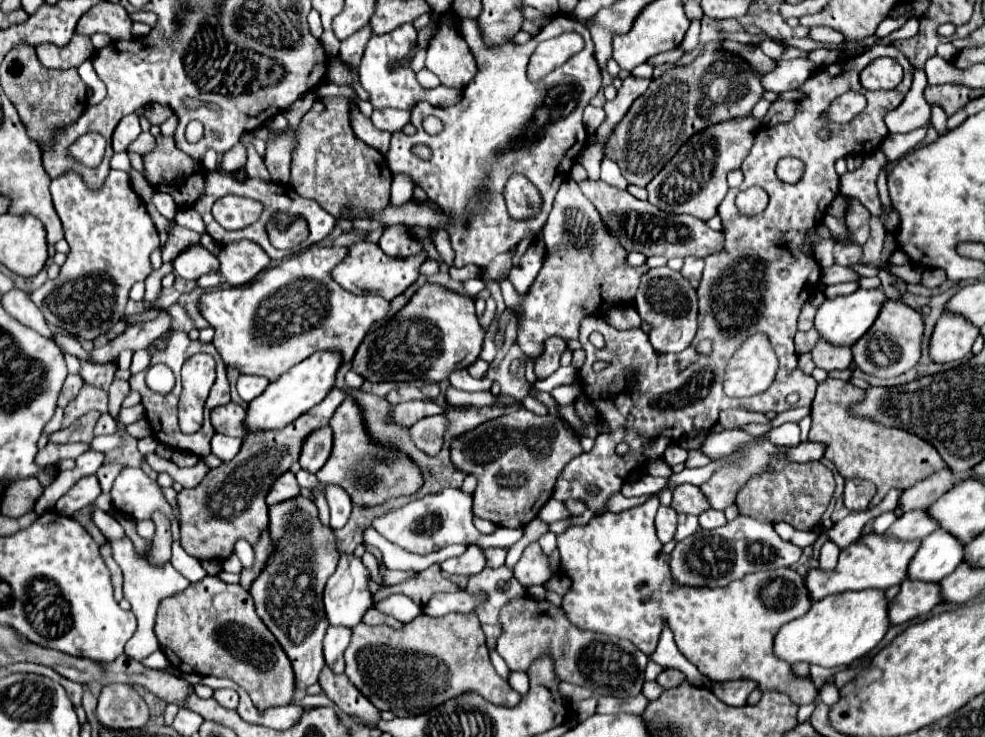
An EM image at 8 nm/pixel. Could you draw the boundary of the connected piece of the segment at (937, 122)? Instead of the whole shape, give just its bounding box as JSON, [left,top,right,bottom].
[932,107,946,135]

